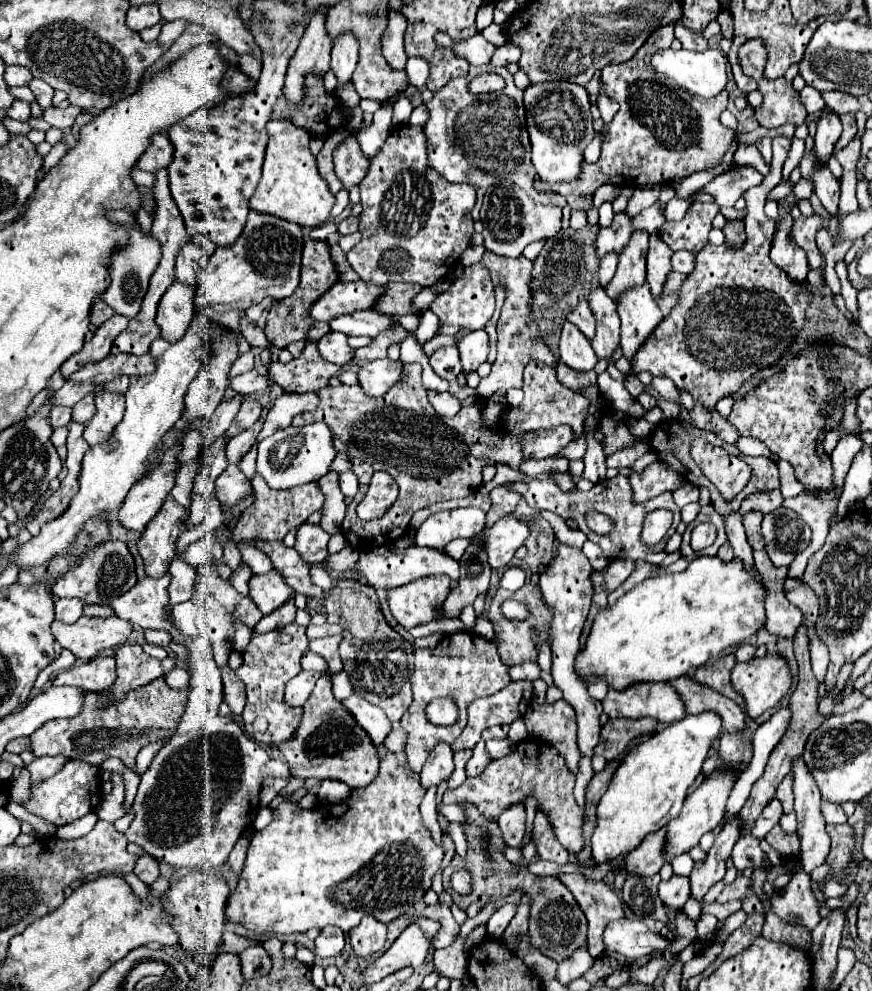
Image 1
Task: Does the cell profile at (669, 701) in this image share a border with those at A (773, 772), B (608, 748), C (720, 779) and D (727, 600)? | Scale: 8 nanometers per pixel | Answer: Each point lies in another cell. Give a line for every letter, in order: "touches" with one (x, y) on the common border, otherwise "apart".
A: apart
B: touches (635, 718)
C: apart
D: touches (637, 683)

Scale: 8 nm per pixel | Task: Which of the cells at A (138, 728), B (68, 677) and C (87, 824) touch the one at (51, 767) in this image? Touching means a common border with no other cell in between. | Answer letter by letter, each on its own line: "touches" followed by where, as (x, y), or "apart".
A: touches (53, 756)
B: apart
C: apart

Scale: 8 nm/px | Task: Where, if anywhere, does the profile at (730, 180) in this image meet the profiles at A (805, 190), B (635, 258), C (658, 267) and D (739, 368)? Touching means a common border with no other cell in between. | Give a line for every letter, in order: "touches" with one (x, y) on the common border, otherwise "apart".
A: apart
B: apart
C: apart
D: touches (753, 186)

